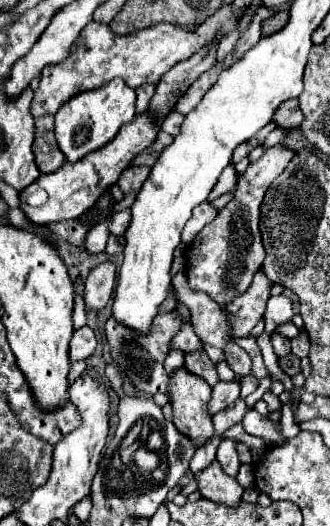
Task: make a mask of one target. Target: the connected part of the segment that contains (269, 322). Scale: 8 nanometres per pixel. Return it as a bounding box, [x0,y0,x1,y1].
[263,296,293,334]

